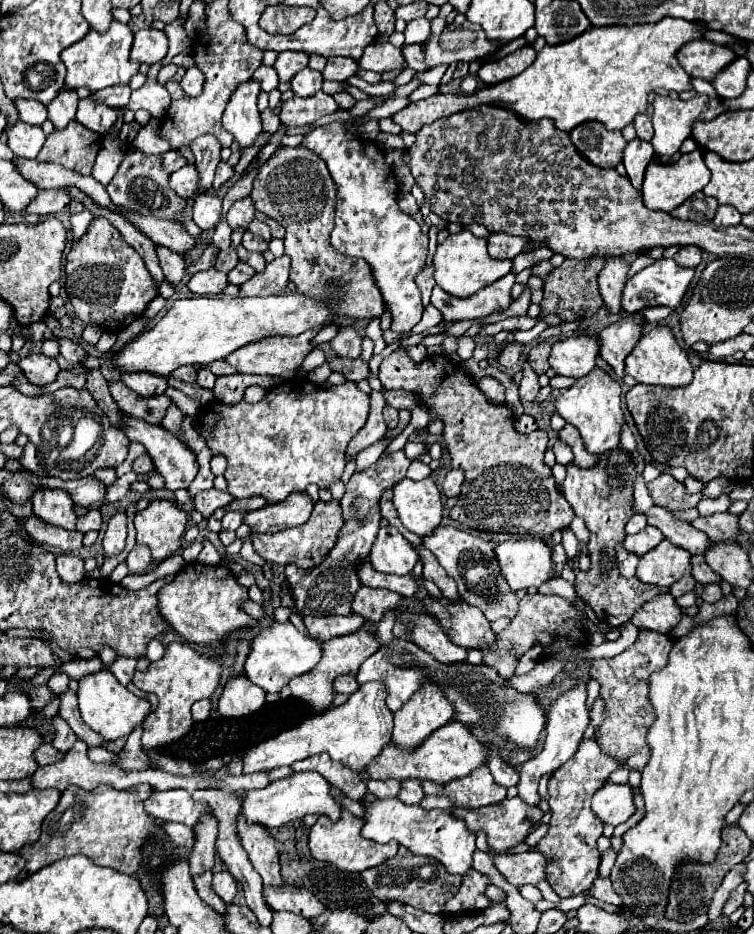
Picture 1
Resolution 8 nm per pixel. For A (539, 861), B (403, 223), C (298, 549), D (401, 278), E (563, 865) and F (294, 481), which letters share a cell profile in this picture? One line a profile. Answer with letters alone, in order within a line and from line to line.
A
B D
C
E
F

